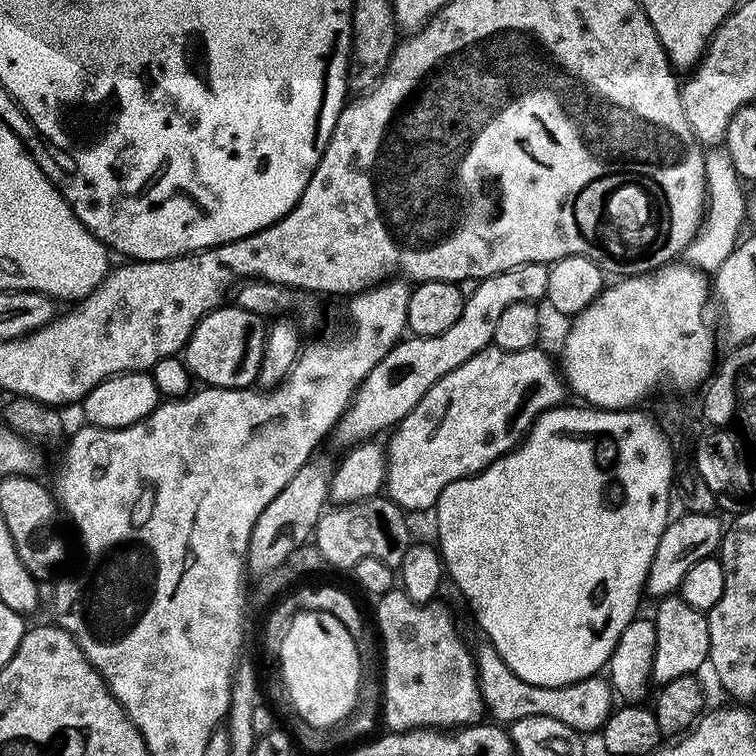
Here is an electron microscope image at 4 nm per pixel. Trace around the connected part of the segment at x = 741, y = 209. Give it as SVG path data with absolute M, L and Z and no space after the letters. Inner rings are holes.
M712 146L704 153L704 177L708 179L708 194L706 197L706 215L700 225L699 232L696 233L686 249L687 263L692 267L700 269L705 274L714 274L726 262L726 258L736 249L738 241L741 239L740 227L745 227L745 191L741 191L742 181L736 175L734 166L730 162L727 150L722 146Z

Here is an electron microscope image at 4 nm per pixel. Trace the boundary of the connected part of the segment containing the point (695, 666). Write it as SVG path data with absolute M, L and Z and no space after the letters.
M679 594L663 597L654 615L656 626L656 645L652 659L652 680L657 685L674 682L674 678L699 673L699 668L709 663L710 630L708 617L690 606Z

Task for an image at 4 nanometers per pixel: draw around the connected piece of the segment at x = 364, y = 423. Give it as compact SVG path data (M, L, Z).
M530 262L479 281L475 293L465 299L462 318L437 336L409 335L390 349L386 358L370 370L370 374L356 389L356 395L334 429L334 437L343 446L352 446L357 442L368 442L379 432L387 433L395 429L418 402L450 370L458 370L466 358L474 358L483 348L489 347L494 338L494 326L498 318L506 311L506 306L514 302L540 302L548 294L549 265Z

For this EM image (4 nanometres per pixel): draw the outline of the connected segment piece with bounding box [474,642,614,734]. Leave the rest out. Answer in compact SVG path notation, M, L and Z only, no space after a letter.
M481 642L480 645L475 645L474 655L476 658L476 675L480 678L480 692L484 695L484 707L487 715L501 725L511 726L516 720L521 720L527 716L545 716L546 718L558 718L558 722L566 722L566 726L570 726L581 734L589 734L588 732L596 734L603 728L604 723L608 721L608 716L614 710L612 686L603 675L587 676L585 680L579 680L573 684L558 686L557 688L534 686L530 682L518 678L518 674L511 672L504 665L504 660L500 657L497 649L493 648L491 644Z

